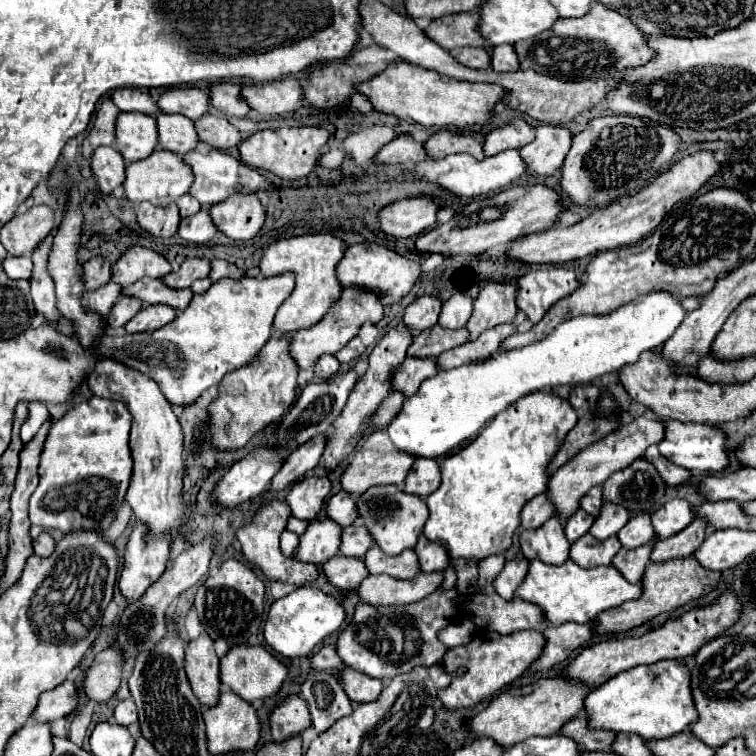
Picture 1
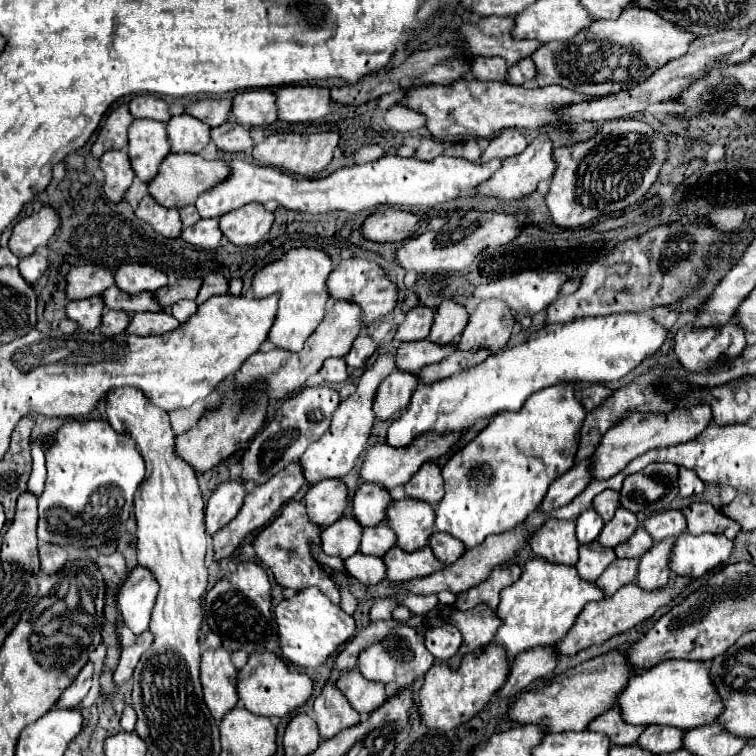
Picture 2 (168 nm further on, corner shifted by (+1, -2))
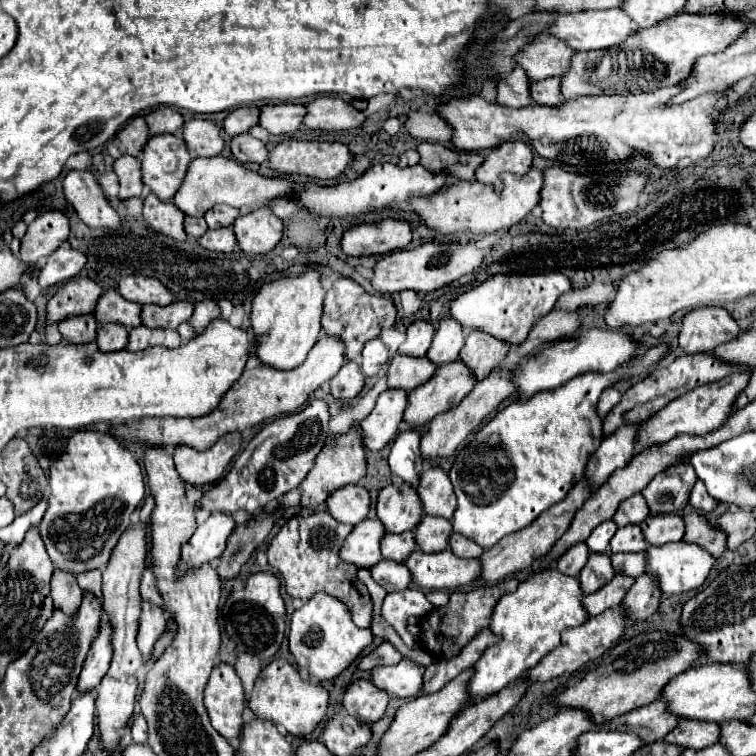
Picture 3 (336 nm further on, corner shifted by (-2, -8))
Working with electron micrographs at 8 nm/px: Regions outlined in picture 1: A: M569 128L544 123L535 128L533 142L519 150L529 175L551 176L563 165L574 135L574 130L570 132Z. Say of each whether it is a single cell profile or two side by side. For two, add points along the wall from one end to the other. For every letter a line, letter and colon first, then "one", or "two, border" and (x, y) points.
A: one

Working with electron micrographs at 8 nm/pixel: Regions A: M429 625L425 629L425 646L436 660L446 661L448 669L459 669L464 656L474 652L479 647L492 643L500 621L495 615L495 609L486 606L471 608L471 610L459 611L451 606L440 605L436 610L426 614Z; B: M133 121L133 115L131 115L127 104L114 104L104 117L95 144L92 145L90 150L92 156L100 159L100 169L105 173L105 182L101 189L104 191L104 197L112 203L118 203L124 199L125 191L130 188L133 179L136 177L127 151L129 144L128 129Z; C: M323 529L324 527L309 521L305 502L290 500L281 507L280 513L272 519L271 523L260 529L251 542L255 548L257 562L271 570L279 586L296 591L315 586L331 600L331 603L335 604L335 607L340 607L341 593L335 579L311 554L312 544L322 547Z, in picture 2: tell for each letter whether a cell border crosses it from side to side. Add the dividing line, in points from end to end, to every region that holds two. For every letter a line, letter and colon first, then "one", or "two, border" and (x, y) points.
A: two, border (429, 624), (441, 624), (447, 621), (461, 634), (461, 642), (458, 649), (445, 660)
B: two, border (126, 150), (110, 149), (99, 158)
C: one

